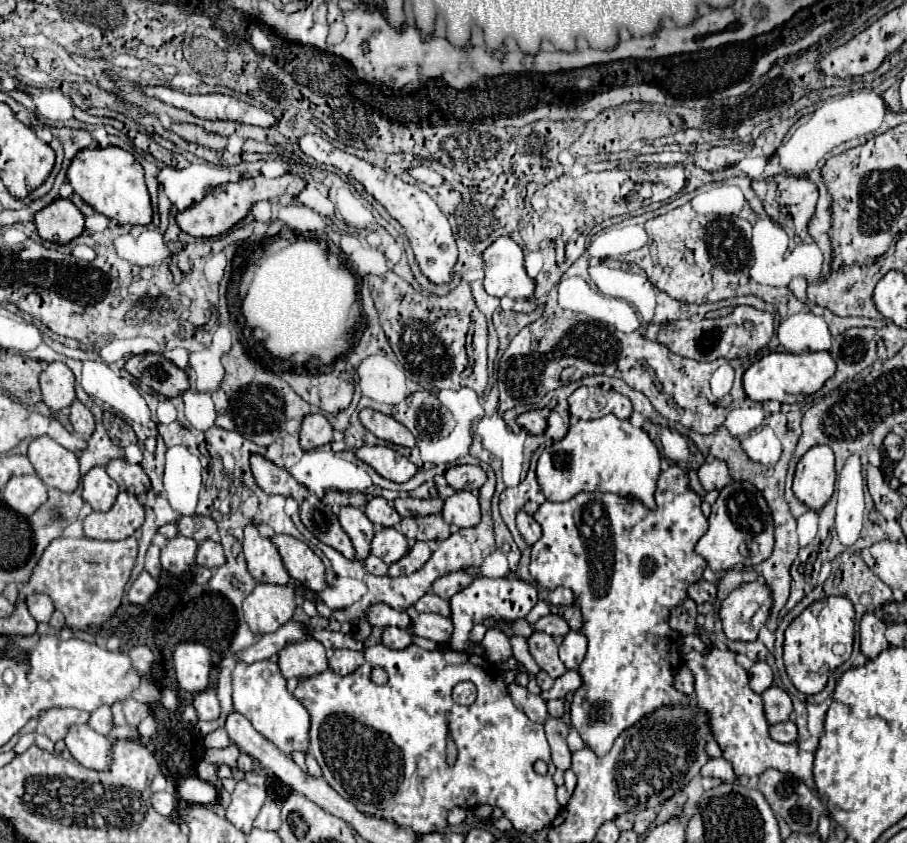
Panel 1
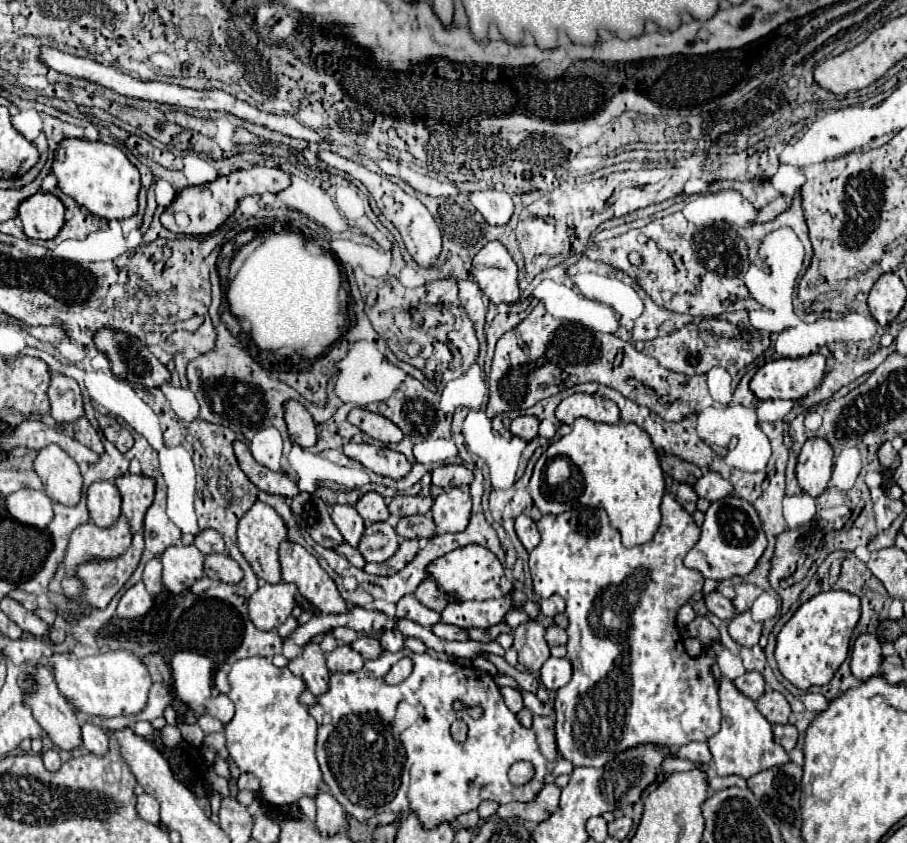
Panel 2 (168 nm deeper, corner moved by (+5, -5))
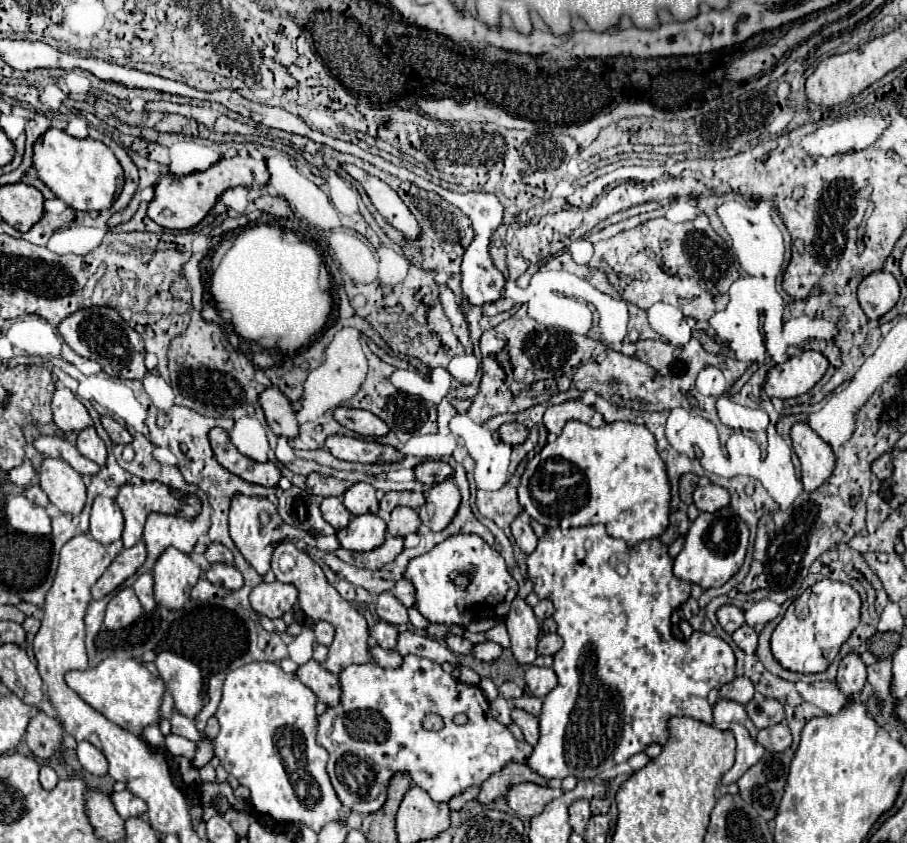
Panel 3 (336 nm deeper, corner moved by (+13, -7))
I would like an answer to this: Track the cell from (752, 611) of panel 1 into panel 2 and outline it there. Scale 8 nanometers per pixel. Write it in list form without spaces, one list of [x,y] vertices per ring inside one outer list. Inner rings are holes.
[[[743,612],[729,622],[729,634],[741,646],[749,646],[749,648],[755,646],[761,638],[761,630],[763,630],[763,624],[753,622],[749,612]]]

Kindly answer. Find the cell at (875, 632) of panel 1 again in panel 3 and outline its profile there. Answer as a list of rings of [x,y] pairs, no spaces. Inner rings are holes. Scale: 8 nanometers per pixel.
[[[849,652],[841,660],[835,682],[847,694],[847,698],[861,692],[863,684],[867,682],[867,666],[863,664],[863,660],[861,660],[861,656],[857,652]]]

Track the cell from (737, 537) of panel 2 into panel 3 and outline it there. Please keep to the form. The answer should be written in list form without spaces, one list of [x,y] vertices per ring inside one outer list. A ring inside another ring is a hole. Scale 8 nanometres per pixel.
[[[729,506],[713,514],[701,512],[697,520],[691,522],[683,550],[675,558],[673,574],[691,584],[699,584],[703,590],[723,586],[743,566],[747,544],[749,544],[749,526]]]

